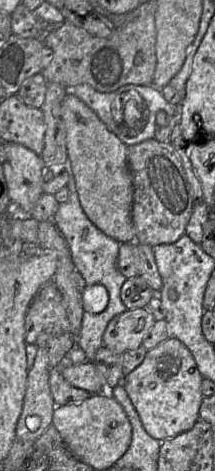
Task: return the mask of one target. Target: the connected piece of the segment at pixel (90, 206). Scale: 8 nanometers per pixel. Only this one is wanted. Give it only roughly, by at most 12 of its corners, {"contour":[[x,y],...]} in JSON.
{"contour":[[83,101],[61,104],[88,219],[135,242],[127,149]]}

